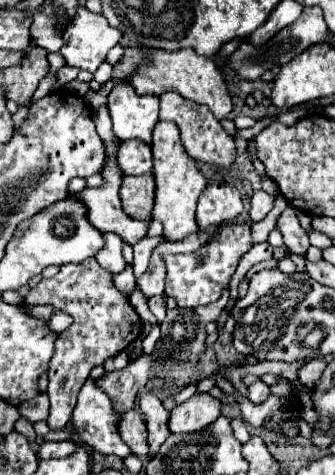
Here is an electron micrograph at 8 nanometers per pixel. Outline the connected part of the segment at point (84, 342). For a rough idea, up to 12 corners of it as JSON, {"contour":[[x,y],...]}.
{"contour":[[94,258],[24,302],[66,312],[48,368],[48,426],[70,422],[90,370],[142,320]]}

